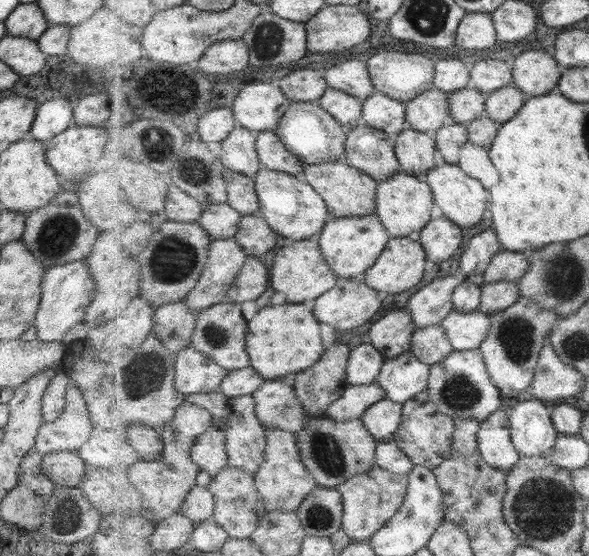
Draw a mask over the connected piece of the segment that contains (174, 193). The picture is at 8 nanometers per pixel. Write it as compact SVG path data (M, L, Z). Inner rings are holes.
M169 182L166 213L171 221L197 223L202 218L203 205L175 183Z

